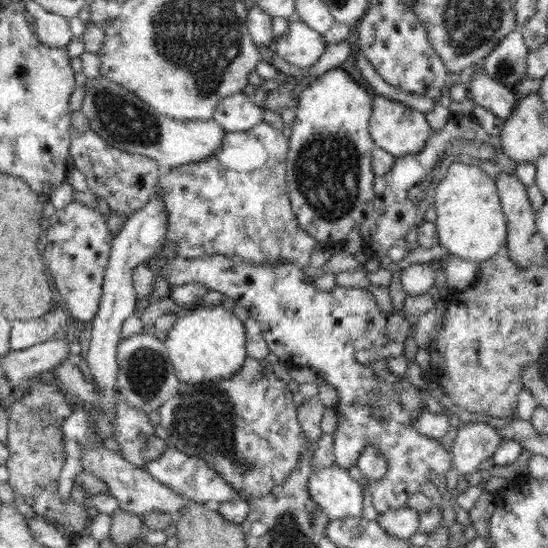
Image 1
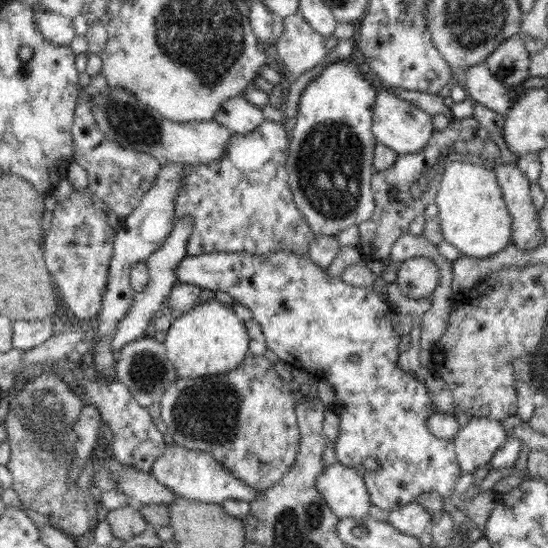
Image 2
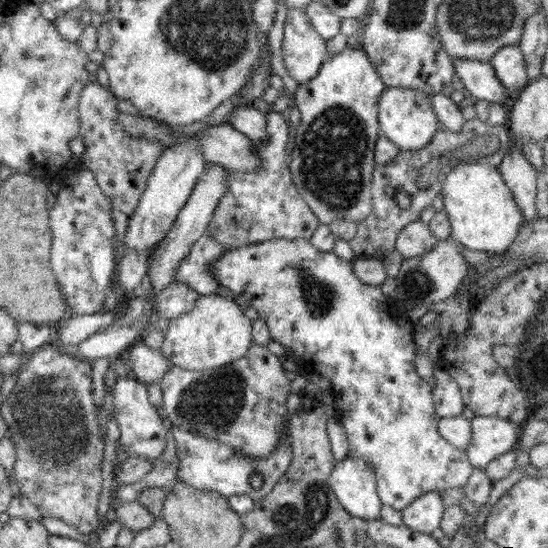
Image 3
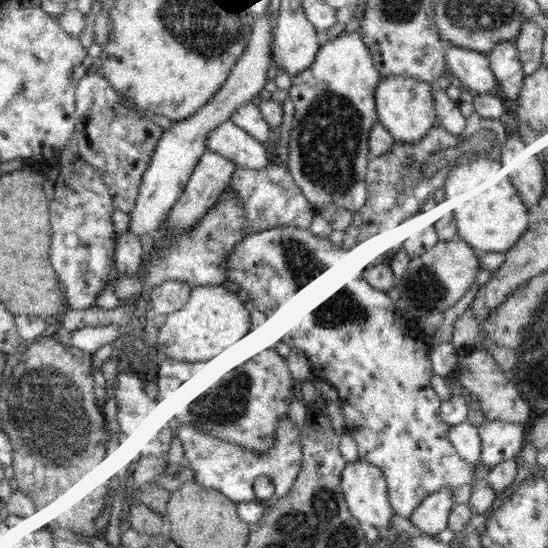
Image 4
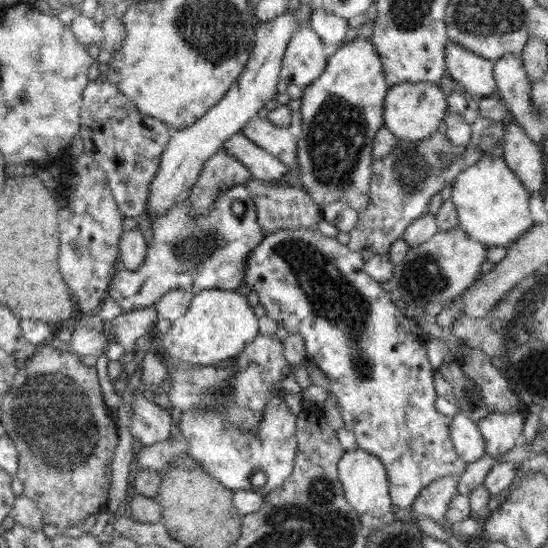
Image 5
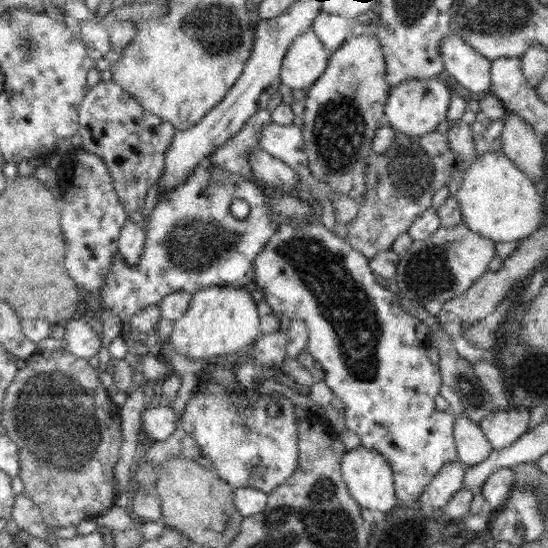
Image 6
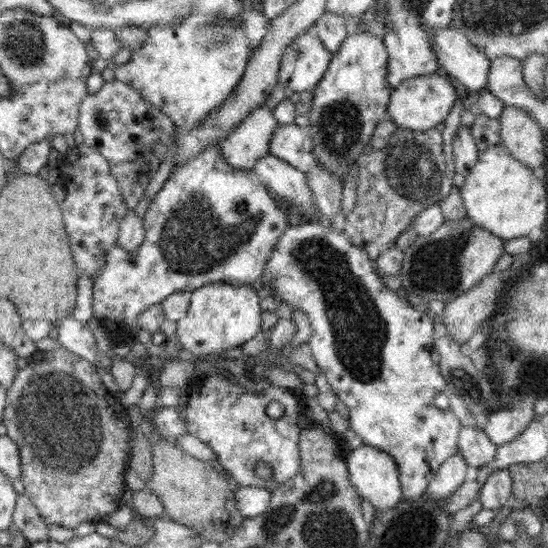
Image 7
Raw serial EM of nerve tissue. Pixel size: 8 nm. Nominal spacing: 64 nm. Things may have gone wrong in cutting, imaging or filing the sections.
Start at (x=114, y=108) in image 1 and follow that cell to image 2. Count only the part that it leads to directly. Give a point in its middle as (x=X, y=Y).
(x=123, y=119)

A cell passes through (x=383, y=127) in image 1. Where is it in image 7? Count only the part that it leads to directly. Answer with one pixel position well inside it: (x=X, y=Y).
(x=421, y=104)

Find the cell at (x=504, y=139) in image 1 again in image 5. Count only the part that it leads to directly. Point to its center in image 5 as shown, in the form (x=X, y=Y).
(x=547, y=94)

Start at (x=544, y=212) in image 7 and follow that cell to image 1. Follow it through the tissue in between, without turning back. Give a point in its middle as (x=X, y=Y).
(x=471, y=225)

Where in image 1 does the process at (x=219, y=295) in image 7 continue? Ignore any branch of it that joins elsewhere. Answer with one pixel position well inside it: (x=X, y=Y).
(x=208, y=345)

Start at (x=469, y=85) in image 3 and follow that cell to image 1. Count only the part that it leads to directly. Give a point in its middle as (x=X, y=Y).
(x=486, y=93)

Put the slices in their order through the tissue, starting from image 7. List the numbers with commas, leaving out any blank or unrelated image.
7, 6, 5, 4, 3, 2, 1

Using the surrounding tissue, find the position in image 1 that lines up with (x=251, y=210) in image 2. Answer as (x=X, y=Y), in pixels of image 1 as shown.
(x=251, y=210)

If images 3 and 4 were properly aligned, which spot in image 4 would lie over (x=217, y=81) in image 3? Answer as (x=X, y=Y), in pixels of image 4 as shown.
(x=210, y=72)

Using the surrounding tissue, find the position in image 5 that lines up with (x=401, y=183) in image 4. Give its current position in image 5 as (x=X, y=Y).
(x=404, y=188)

